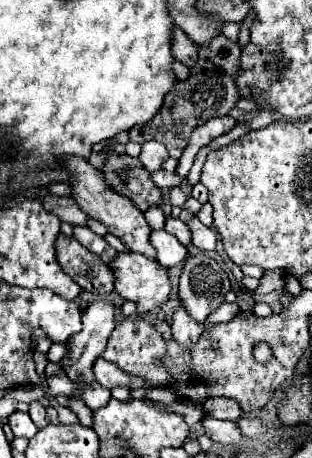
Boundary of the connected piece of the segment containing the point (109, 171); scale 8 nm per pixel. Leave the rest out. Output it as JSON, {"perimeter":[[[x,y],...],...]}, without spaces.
{"perimeter":[[[110,150],[102,174],[106,178],[106,184],[116,194],[130,198],[142,212],[152,206],[162,206],[164,202],[162,190],[152,182],[150,172],[140,164],[138,158]]]}

